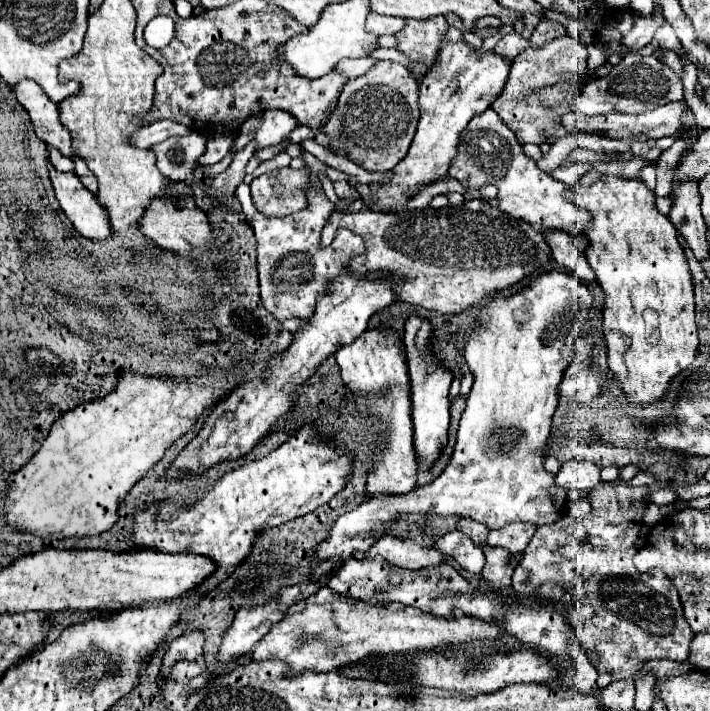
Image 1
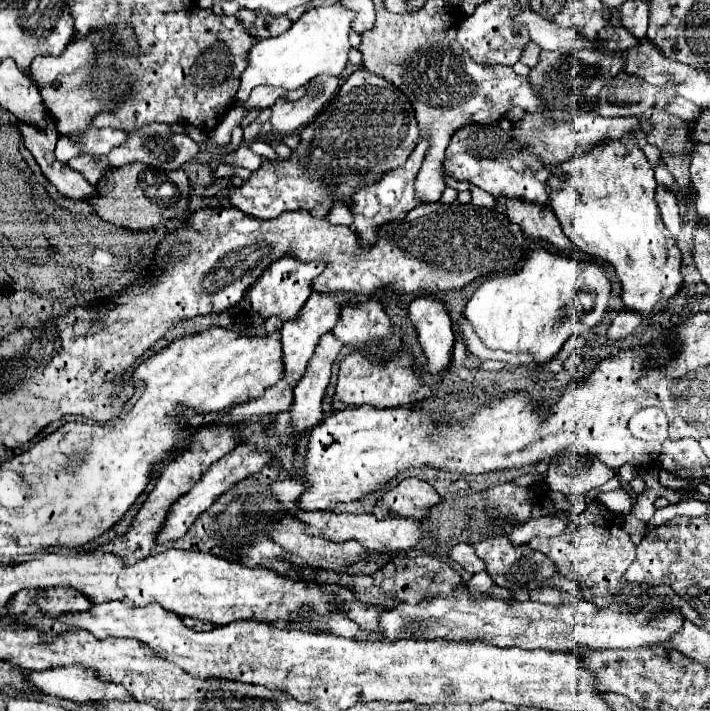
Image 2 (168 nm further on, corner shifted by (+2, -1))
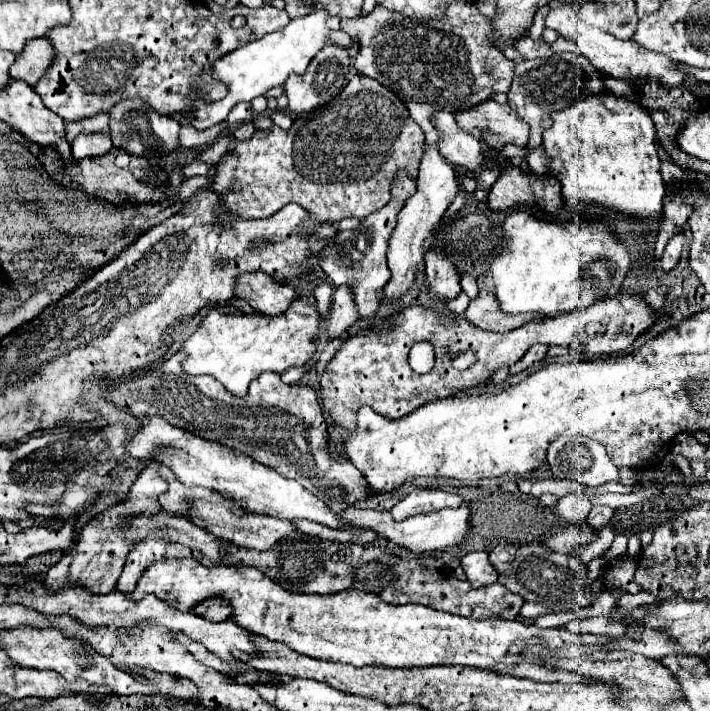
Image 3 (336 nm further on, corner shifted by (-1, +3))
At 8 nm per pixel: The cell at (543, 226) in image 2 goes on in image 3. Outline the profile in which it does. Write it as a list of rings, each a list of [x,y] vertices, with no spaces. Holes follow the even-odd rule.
[[[507,167],[501,171],[495,181],[491,195],[487,197],[487,205],[493,211],[511,211],[517,205],[531,205],[545,209],[547,215],[559,215],[561,211],[561,185],[557,179],[545,177],[527,177],[519,171],[519,167]]]

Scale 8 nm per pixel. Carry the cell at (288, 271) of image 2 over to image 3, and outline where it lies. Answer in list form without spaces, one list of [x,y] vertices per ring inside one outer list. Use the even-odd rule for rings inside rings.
[[[247,287],[247,297],[243,297],[255,311],[265,315],[281,315],[297,299],[293,287],[283,287],[283,291],[261,291],[261,287]]]

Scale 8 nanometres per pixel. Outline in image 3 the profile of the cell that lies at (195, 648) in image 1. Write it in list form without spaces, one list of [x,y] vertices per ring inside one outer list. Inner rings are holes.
[[[214,597],[203,601],[195,607],[194,613],[211,622],[222,622],[229,619],[231,607],[227,601],[220,597]]]

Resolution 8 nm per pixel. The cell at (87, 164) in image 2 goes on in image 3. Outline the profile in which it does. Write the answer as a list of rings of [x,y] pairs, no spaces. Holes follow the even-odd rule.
[[[103,131],[103,135],[79,135],[75,143],[71,143],[71,151],[75,161],[87,159],[87,157],[101,157],[103,153],[111,151],[111,137],[109,131]]]

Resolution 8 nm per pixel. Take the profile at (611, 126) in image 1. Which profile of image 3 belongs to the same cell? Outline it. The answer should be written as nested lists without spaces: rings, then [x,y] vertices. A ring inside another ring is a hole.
[[[497,101],[481,103],[471,111],[455,113],[459,125],[473,131],[473,135],[483,135],[491,149],[501,151],[505,145],[527,147],[529,127],[519,119],[511,105],[499,105]]]

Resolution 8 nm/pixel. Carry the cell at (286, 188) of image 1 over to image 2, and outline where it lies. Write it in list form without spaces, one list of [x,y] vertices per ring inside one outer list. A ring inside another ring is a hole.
[[[356,69],[336,91],[332,101],[316,115],[316,119],[308,123],[306,129],[300,131],[300,143],[292,151],[292,155],[284,161],[282,159],[270,161],[264,157],[262,165],[256,171],[252,171],[252,175],[244,181],[242,187],[230,189],[228,199],[234,207],[258,219],[274,219],[284,211],[298,211],[298,209],[306,209],[314,217],[324,219],[334,207],[334,203],[350,207],[352,195],[358,189],[376,183],[386,171],[400,167],[418,145],[418,139],[420,131],[416,125],[412,105],[406,99],[406,95],[400,93],[386,79],[380,79],[364,69]]]

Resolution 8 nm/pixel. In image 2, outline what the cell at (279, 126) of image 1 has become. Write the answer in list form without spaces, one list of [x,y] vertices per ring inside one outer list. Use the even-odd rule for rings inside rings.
[[[318,75],[308,85],[304,85],[306,93],[298,101],[290,101],[280,97],[272,107],[272,129],[276,135],[288,135],[304,127],[308,121],[312,121],[318,111],[332,99],[332,95],[338,89],[338,77],[330,75]]]

